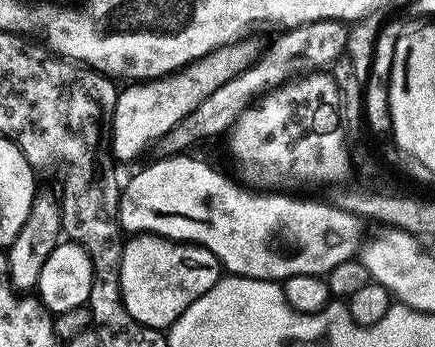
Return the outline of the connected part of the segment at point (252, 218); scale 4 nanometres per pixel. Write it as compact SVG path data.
M184 152L177 154L173 158L161 158L151 160L144 170L139 170L132 176L122 187L119 195L119 224L123 227L128 235L136 234L156 234L162 238L172 238L175 242L192 242L195 246L203 246L213 256L217 256L220 267L228 275L238 276L240 278L269 278L272 280L282 280L289 276L301 276L302 274L317 274L320 276L327 275L337 264L345 264L345 260L356 257L360 253L363 238L364 219L356 214L350 214L342 210L336 204L327 202L301 202L297 198L289 198L283 192L254 192L244 188L242 185L237 186L230 182L225 175L219 170L214 170L207 162L202 162L199 158L190 158L190 153Z

